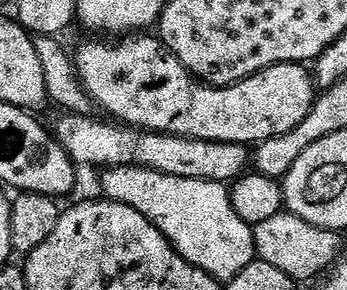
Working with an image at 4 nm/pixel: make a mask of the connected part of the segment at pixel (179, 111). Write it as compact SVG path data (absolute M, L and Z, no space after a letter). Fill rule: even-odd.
M124 35L113 45L107 45L104 39L88 39L77 53L74 53L76 76L82 87L88 92L97 106L100 105L109 113L109 118L128 127L145 130L149 133L173 133L179 137L190 139L206 139L214 143L238 143L255 147L261 141L274 139L274 135L286 135L286 131L294 131L306 115L310 115L310 107L318 97L318 89L314 77L308 73L303 64L275 65L261 73L255 73L236 85L227 85L215 89L197 81L191 73L178 63L178 59L160 42L156 35Z

